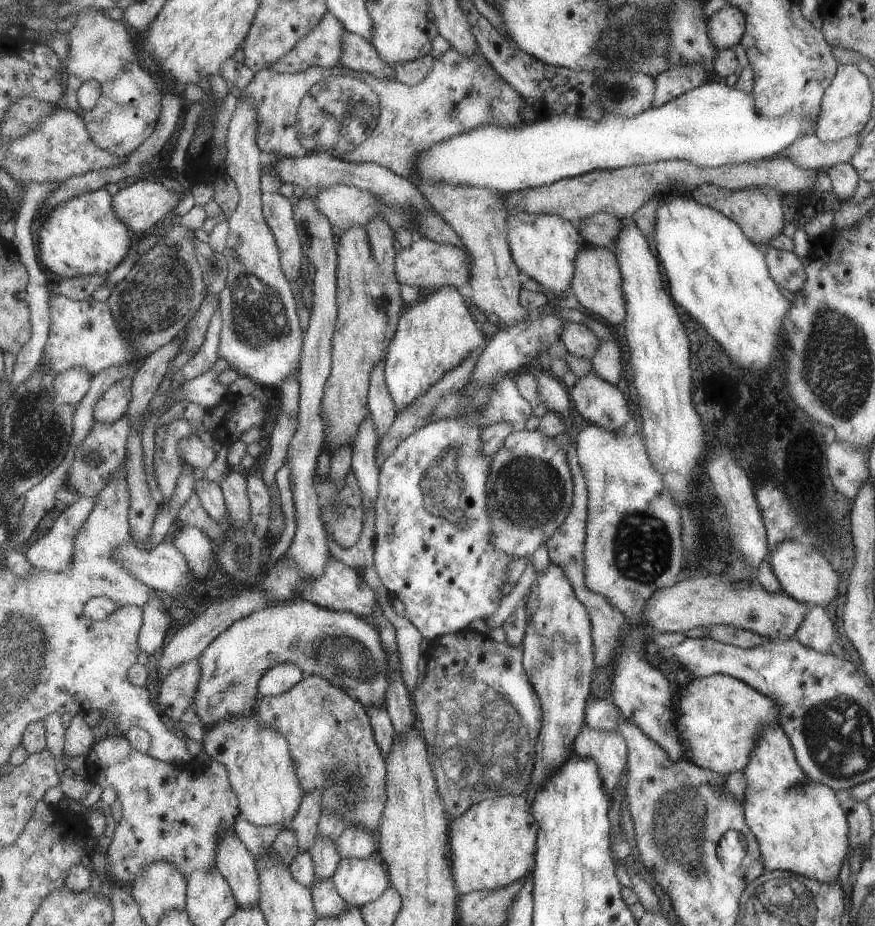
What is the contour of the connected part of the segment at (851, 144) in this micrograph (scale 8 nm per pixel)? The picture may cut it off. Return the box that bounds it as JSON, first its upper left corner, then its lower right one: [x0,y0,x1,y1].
[775,134,859,168]

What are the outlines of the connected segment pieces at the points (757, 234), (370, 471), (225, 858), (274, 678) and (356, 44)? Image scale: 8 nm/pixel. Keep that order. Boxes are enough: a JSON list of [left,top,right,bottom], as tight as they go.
[[690,184,783,244],[351,414,378,514],[217,832,260,907],[259,664,305,697],[340,34,394,78]]

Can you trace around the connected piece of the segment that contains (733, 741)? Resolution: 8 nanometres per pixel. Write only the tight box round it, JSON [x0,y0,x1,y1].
[675,674,781,776]

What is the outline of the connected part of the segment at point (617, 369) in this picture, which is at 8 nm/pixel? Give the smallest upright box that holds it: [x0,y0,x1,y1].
[589,340,621,384]

